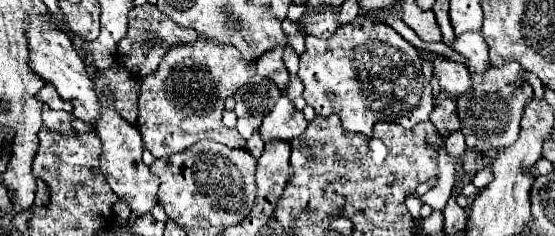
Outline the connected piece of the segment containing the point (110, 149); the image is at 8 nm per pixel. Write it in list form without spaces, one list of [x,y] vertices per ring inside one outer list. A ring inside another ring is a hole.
[[[71,32],[71,40],[73,40],[73,46],[75,50],[79,52],[85,68],[87,68],[87,74],[89,74],[89,80],[93,82],[93,88],[97,92],[97,100],[99,100],[99,106],[101,106],[101,116],[97,120],[97,134],[99,138],[103,140],[103,154],[101,154],[101,172],[105,174],[105,180],[109,182],[109,186],[113,188],[113,192],[125,200],[129,204],[129,208],[137,214],[137,216],[143,216],[147,214],[155,204],[157,204],[157,188],[159,188],[159,178],[153,176],[147,168],[147,164],[143,164],[141,160],[141,154],[143,154],[143,140],[141,140],[141,134],[137,128],[133,128],[127,120],[123,120],[119,116],[119,112],[115,110],[113,106],[113,96],[107,92],[107,86],[99,82],[101,78],[101,72],[91,64],[91,58],[85,56],[83,52],[83,40],[79,34],[73,34]]]

